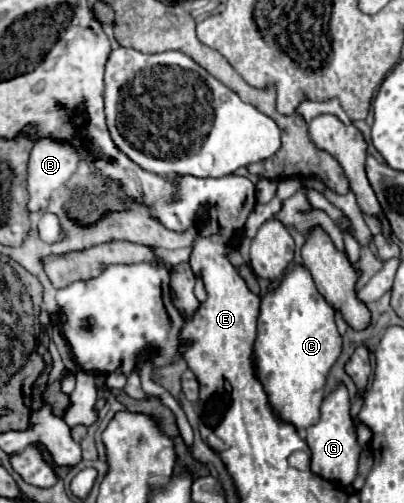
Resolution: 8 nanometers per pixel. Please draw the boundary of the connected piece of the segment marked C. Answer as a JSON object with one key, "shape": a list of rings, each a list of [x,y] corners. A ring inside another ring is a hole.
{"shape":[[[292,265],[280,285],[262,297],[254,361],[258,361],[258,377],[270,393],[270,405],[286,421],[294,421],[296,429],[306,429],[318,421],[326,375],[340,351],[342,337],[336,329],[334,311],[314,289],[310,273],[302,265]]]}

